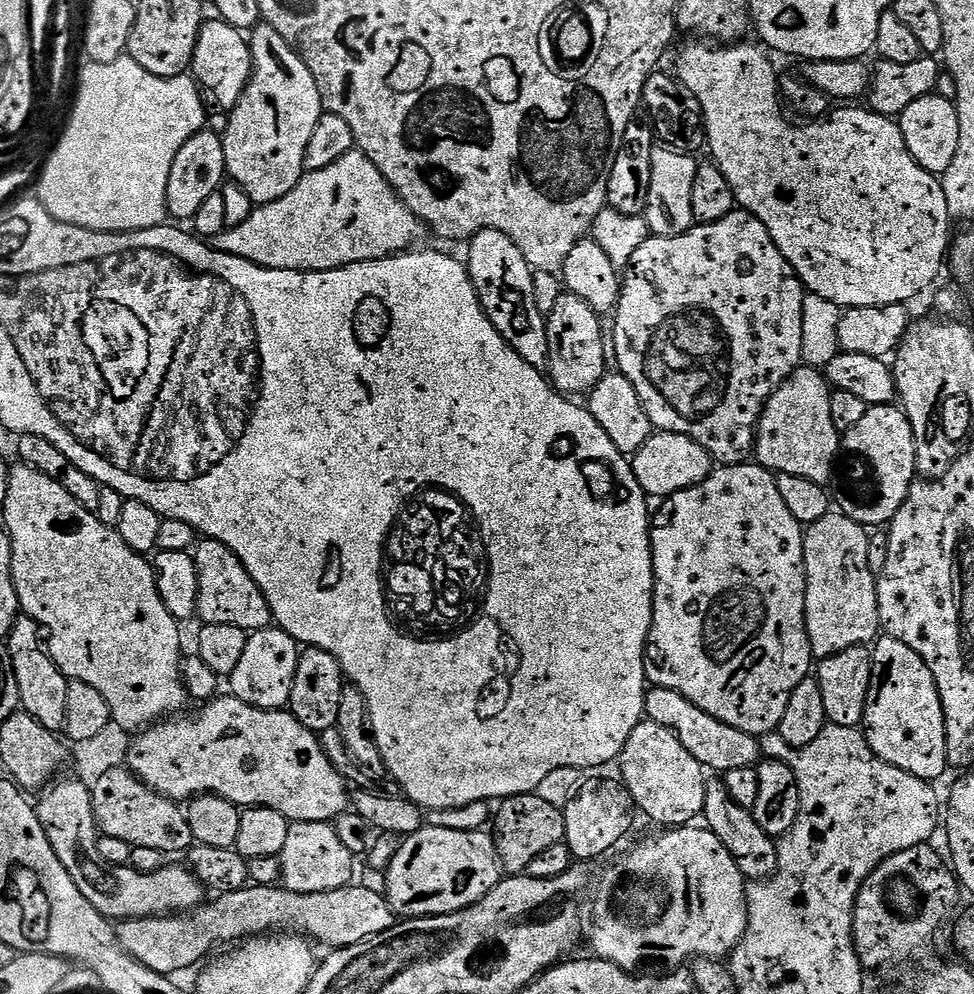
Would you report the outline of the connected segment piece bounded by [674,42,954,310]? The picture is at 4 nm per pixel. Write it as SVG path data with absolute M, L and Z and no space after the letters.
M712 42L696 43L700 44L681 46L680 53L676 56L675 79L695 103L696 100L700 103L702 128L706 136L708 132L708 148L712 151L711 159L722 170L726 182L730 182L730 190L734 194L737 205L743 211L754 214L754 218L758 218L758 222L766 226L774 246L778 246L782 258L790 262L797 278L804 283L805 289L819 298L826 298L841 310L908 304L919 292L926 291L939 278L940 267L943 266L944 260L946 264L946 257L950 252L950 233L953 231L954 217L948 213L943 183L931 172L922 170L918 162L914 162L910 150L906 150L906 138L902 138L899 123L891 116L883 116L864 106L861 108L856 108L860 106L840 106L837 107L840 108L837 112L836 109L829 111L828 115L820 117L819 120L800 122L804 124L791 124L780 109L781 93L777 91L778 71L776 72L775 66L768 61L767 51L759 52L754 45L748 44L749 42L732 42L727 46L717 46Z

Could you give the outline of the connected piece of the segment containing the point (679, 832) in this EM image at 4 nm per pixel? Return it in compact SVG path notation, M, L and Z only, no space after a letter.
M676 826L671 830L664 830L661 836L652 836L641 844L636 844L625 856L620 856L600 876L600 885L596 888L596 901L592 904L592 925L586 928L586 944L593 948L595 959L605 960L614 966L618 966L623 972L644 974L649 970L656 970L661 964L661 969L676 970L687 965L697 957L727 957L736 948L744 932L748 928L748 898L746 895L746 881L742 870L738 870L738 862L730 858L730 850L718 842L718 838L707 826Z

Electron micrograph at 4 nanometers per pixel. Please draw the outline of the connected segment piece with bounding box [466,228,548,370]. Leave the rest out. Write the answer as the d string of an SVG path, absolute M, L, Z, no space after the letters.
M489 228L482 230L467 241L466 248L468 248L468 260L466 259L468 277L472 279L472 285L480 299L480 305L484 307L486 318L492 323L494 330L498 330L498 334L502 334L505 342L523 360L530 362L530 366L541 370L547 369L548 325L546 318L540 313L538 305L534 302L534 278L532 277L534 269L526 262L522 250L518 250L518 246L514 246L514 242L510 242L510 238L506 238L506 234Z

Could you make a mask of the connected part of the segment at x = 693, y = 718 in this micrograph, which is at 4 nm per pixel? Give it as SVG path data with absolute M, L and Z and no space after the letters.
M651 687L645 693L644 700L645 717L659 725L670 728L678 738L682 746L686 747L694 758L697 758L705 769L714 771L716 774L723 774L734 770L738 766L753 767L761 759L761 741L737 728L726 726L726 722L718 722L705 711L699 710L689 699L683 698L676 691L665 688Z

